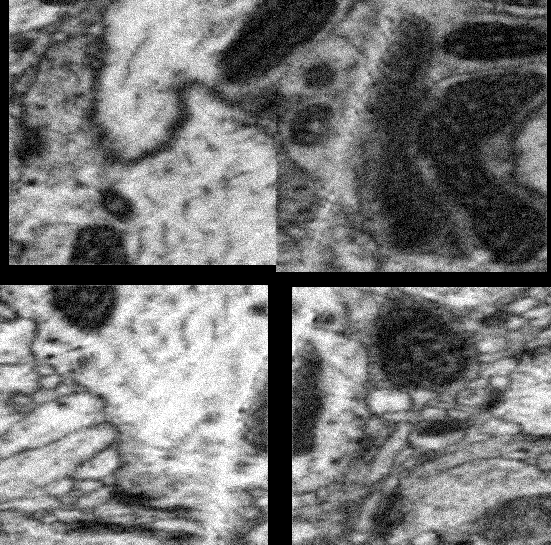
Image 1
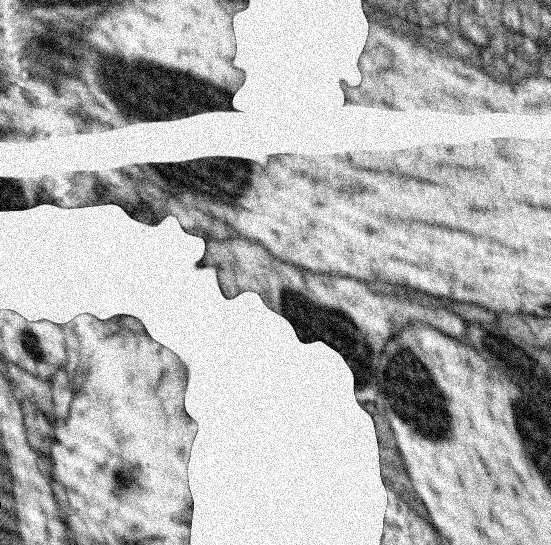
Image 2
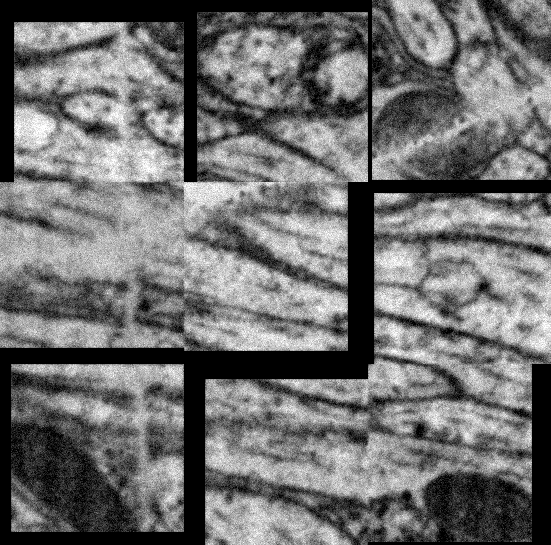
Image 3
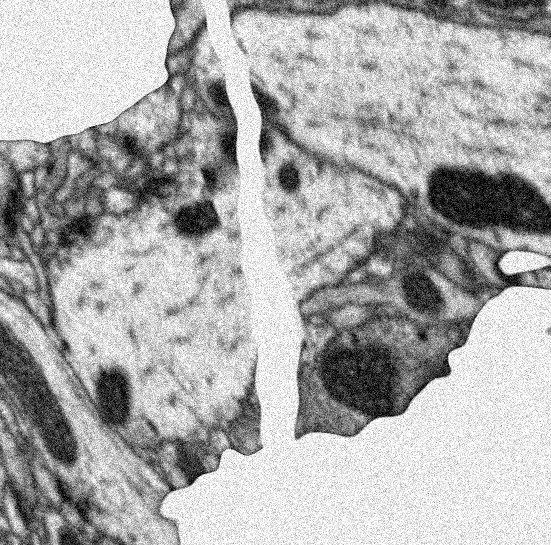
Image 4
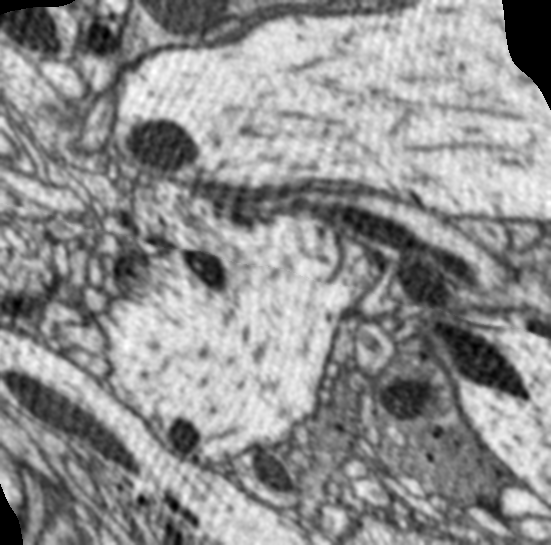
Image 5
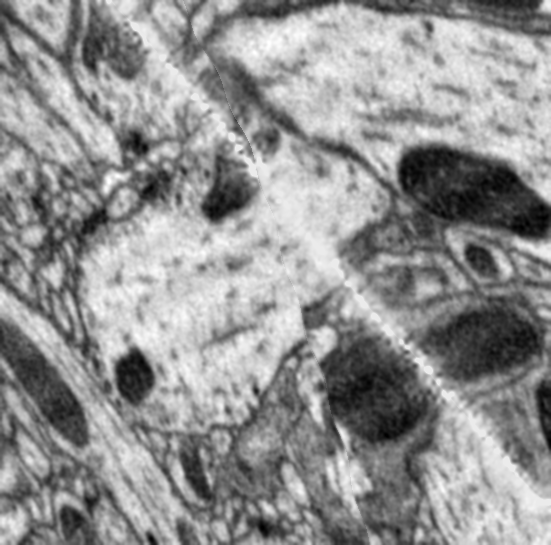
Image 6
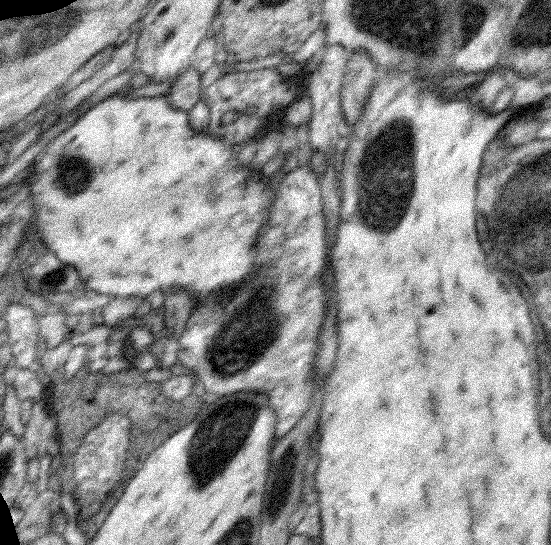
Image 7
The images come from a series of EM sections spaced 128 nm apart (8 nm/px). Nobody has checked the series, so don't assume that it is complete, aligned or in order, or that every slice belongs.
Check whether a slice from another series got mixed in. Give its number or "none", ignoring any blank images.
3

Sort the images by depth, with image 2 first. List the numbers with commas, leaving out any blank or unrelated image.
2, 7, 5, 4, 6, 1

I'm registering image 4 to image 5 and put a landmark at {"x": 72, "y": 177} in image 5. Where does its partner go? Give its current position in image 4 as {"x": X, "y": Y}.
{"x": 114, "y": 148}

